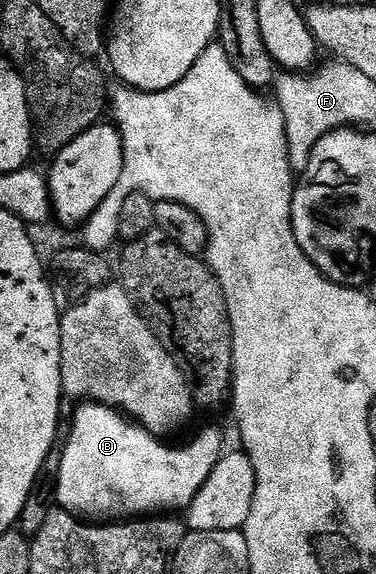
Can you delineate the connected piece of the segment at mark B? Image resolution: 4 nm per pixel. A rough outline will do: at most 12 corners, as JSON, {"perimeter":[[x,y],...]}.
{"perimeter":[[81,404],[56,502],[113,524],[184,511],[223,457]]}

